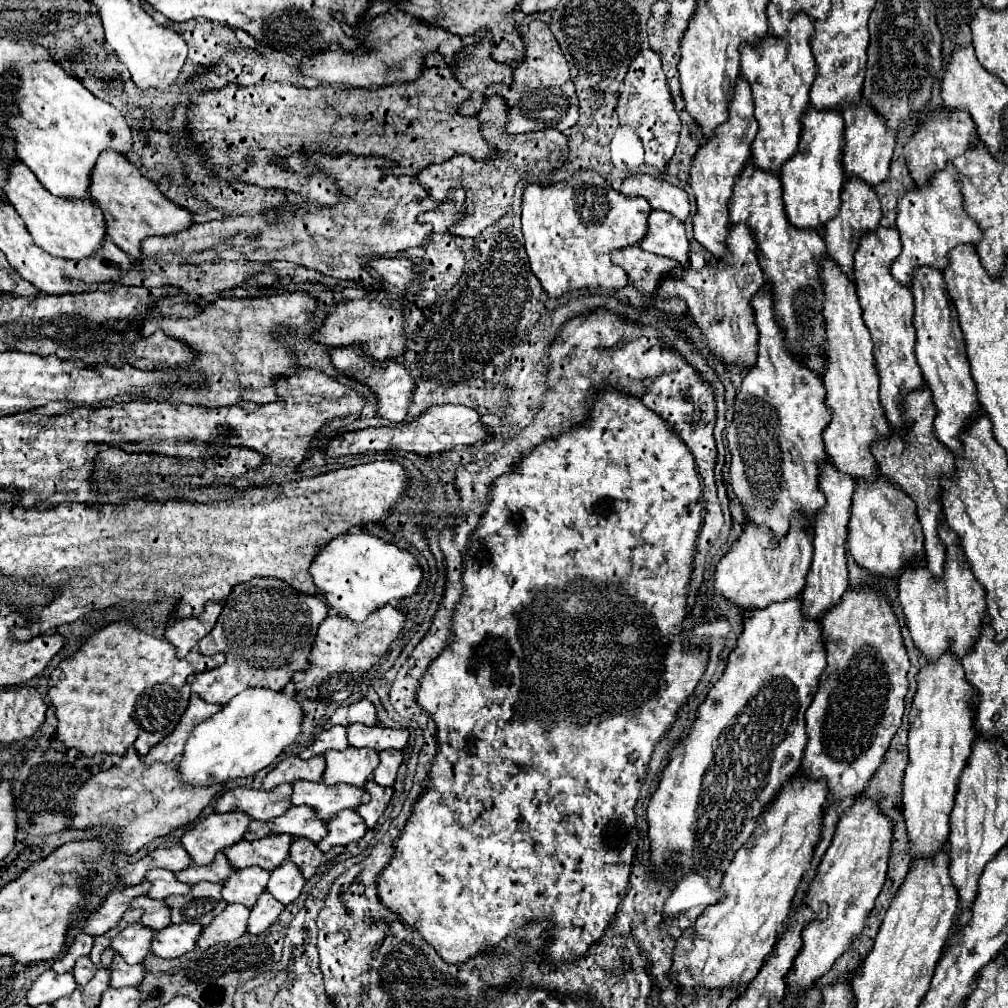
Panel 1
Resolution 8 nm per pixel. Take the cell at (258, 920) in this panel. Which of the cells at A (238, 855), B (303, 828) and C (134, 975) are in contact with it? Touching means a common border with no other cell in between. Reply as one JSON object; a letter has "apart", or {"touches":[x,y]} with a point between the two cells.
{"A":"apart","B":"apart","C":"apart"}

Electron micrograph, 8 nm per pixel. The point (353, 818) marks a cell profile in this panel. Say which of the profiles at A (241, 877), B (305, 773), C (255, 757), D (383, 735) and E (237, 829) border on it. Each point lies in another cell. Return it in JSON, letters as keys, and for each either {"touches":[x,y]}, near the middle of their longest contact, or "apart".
{"A":"apart","B":"apart","C":"apart","D":"apart","E":"apart"}

